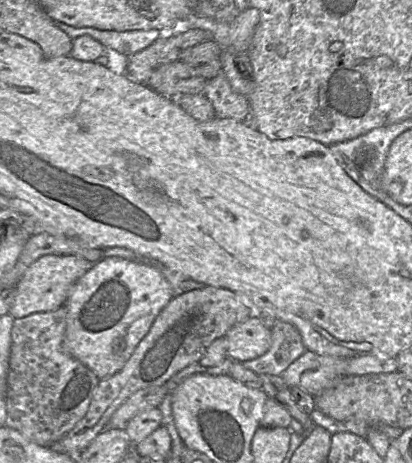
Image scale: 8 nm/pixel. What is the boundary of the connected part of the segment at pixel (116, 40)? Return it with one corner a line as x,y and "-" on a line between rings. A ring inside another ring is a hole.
55,22
72,40
81,35
89,35
104,47
109,47
121,54
131,56
147,48
161,36
157,29
115,31
101,30
93,27
76,28
62,22

